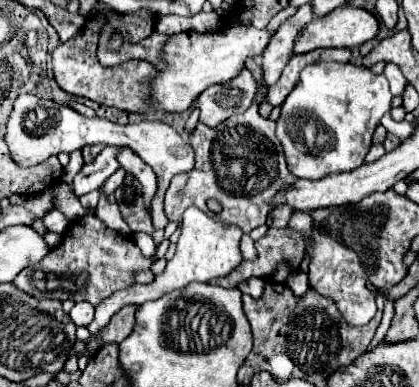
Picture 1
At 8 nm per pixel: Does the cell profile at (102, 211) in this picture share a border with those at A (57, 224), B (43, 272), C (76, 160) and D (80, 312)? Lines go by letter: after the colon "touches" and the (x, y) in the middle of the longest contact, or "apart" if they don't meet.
A: apart
B: touches (107, 225)
C: apart
D: apart

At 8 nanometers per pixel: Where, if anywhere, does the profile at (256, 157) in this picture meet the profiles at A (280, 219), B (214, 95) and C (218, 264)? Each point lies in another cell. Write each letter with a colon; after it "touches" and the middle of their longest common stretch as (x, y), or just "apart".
A: touches (270, 213)
B: touches (225, 119)
C: touches (231, 223)

